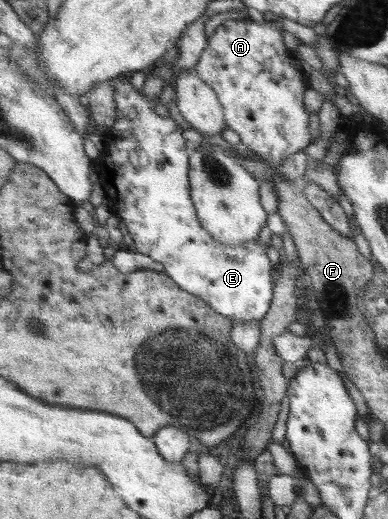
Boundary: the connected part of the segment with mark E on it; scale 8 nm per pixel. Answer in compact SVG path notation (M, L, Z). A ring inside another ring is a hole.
M120 77L112 80L116 118L110 130L103 133L107 141L106 150L100 153L96 164L99 186L105 190L108 199L108 212L118 215L127 225L135 244L135 250L160 262L164 274L175 280L179 287L190 294L199 295L209 302L218 314L231 318L234 322L261 320L266 316L272 298L272 278L270 260L262 241L251 244L231 245L218 242L199 222L190 186L190 152L187 140L183 138L183 129L173 119L162 117L154 111L155 100L149 100L143 91L137 90L130 78ZM130 152L146 154L146 166L134 166L130 161Z

